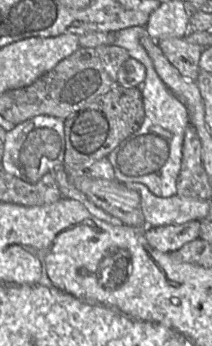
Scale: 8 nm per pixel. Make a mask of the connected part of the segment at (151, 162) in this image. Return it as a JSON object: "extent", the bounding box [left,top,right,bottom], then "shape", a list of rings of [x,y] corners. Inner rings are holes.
{"extent":[108,27,189,198],"shape":[[[130,27],[114,35],[114,46],[126,49],[130,58],[140,62],[146,69],[146,79],[140,87],[143,97],[145,119],[141,127],[122,141],[108,156],[115,180],[121,183],[139,183],[160,198],[177,194],[177,178],[181,168],[185,130],[189,126],[186,105],[161,80],[152,60],[140,43],[142,36],[149,36],[146,27]]]}

